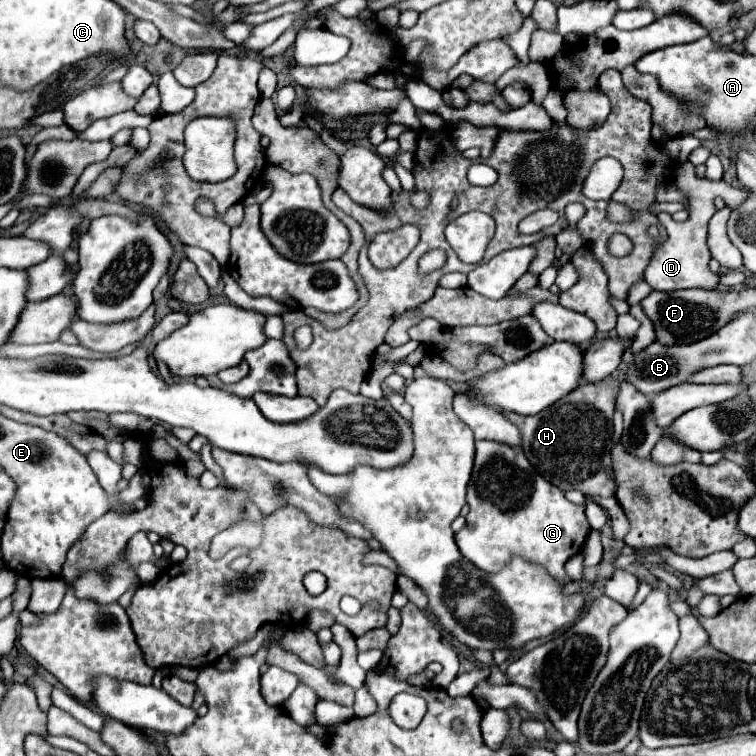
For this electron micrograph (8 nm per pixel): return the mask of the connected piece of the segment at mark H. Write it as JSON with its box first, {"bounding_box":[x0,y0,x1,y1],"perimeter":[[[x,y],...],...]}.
{"bounding_box":[501,378,621,496],"perimeter":[[[605,378],[597,384],[579,384],[571,394],[563,396],[549,408],[533,414],[533,416],[521,416],[513,412],[501,410],[501,414],[507,420],[513,420],[521,432],[521,446],[525,450],[527,460],[545,476],[551,484],[559,486],[561,490],[581,490],[585,496],[615,496],[617,484],[613,478],[611,468],[611,446],[613,446],[613,412],[615,412],[615,398],[617,398],[617,384],[621,380]]]}

